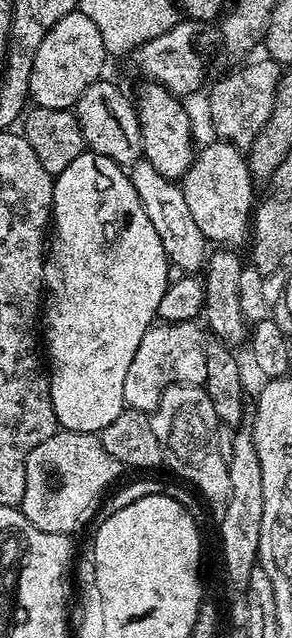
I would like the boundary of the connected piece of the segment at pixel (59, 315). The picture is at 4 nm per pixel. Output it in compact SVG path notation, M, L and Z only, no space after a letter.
M84 150L76 158L76 162L69 164L62 173L54 177L54 206L52 209L52 232L58 235L58 241L51 243L48 255L44 260L42 279L44 281L44 348L50 351L48 356L48 375L50 377L50 397L54 413L59 425L68 432L101 433L108 422L116 418L126 407L124 398L124 377L128 374L128 366L132 366L132 358L136 358L136 346L140 346L140 338L155 323L160 298L164 298L168 287L166 275L172 272L168 258L164 254L164 242L160 242L160 234L152 226L148 214L140 202L140 194L132 186L127 169L121 164L112 162L112 158L104 158L100 154Z

